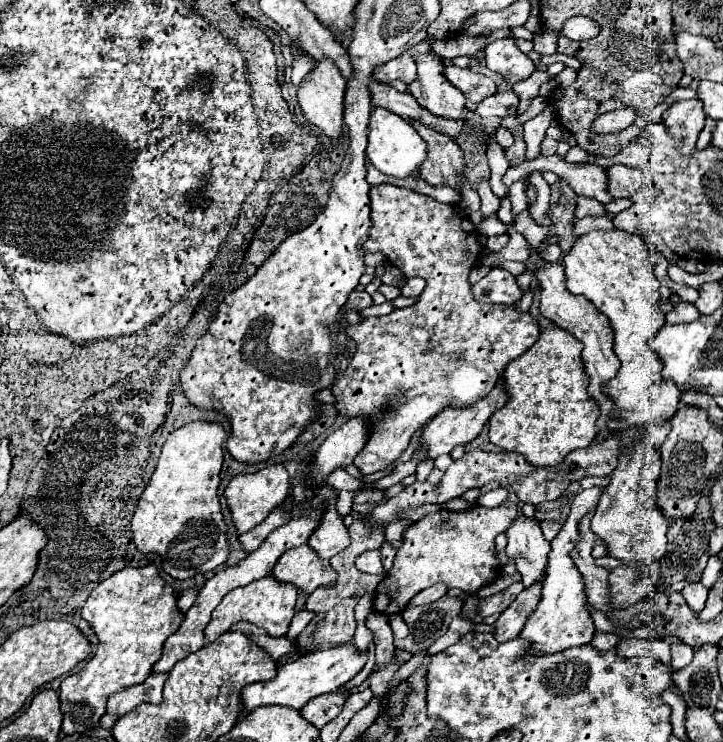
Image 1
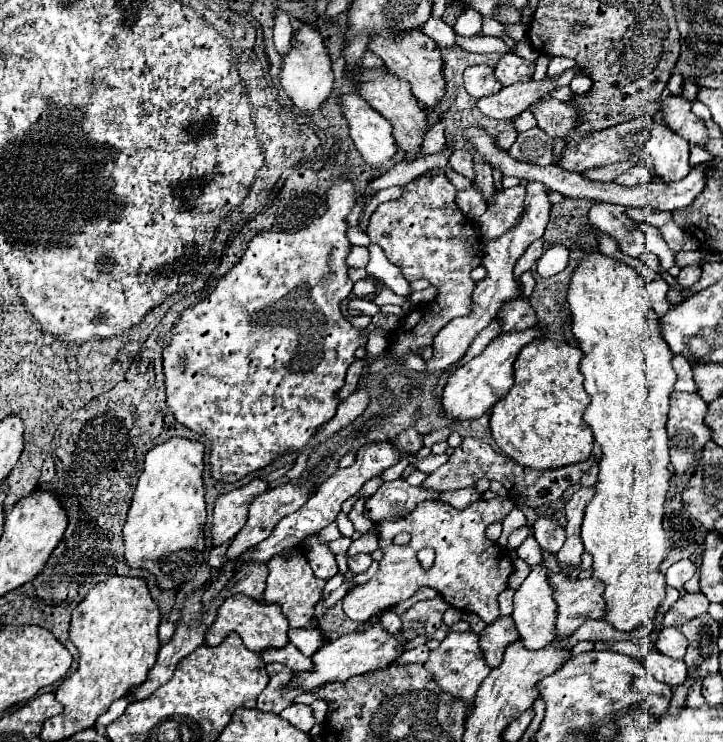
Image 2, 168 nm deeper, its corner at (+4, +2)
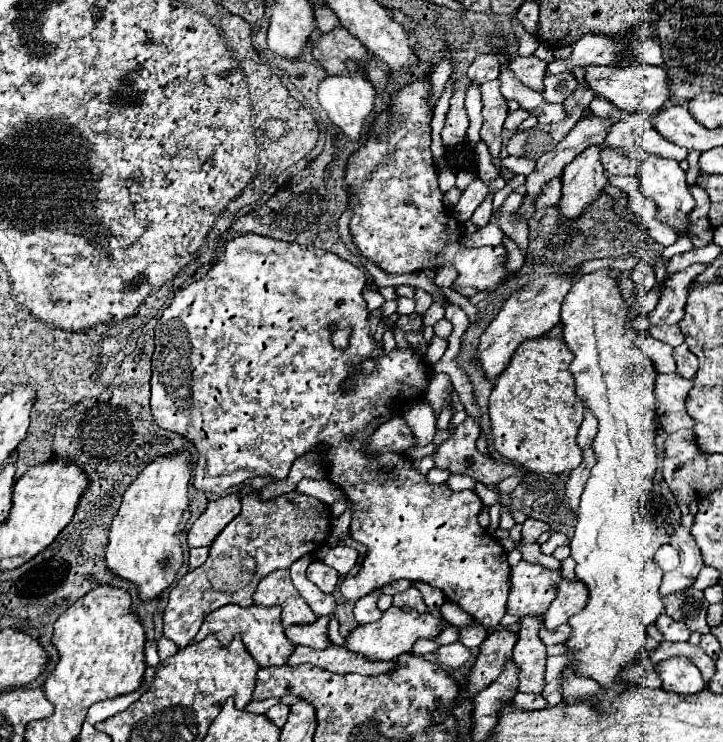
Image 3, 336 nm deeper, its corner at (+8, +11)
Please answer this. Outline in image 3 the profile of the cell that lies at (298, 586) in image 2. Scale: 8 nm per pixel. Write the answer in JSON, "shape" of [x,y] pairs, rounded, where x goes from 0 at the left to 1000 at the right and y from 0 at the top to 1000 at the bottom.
{"shape":[[[401,768],[373,771],[360,782],[354,801],[354,817],[390,817],[390,844],[401,841],[429,841],[437,836],[437,827],[426,817],[426,811],[412,801],[401,782]]]}

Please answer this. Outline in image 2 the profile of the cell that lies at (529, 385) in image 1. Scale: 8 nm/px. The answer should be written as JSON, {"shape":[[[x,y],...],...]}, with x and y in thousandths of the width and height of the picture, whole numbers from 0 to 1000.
{"shape":[[[763,457],[736,460],[719,473],[711,489],[711,519],[703,527],[703,532],[683,546],[678,565],[678,578],[686,600],[708,621],[741,635],[755,635],[811,621],[819,613],[819,578],[805,565],[805,551],[816,543],[816,535],[811,535],[811,527],[805,524],[802,484],[805,473],[799,468]]]}

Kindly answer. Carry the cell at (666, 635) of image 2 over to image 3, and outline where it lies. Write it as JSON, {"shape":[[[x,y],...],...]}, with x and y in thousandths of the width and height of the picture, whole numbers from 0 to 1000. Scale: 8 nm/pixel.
{"shape":[[[916,825],[916,830],[910,830],[907,844],[916,852],[916,857],[918,857],[921,865],[952,865],[952,860],[954,860],[954,852],[952,852],[949,841],[929,836],[918,825]]]}

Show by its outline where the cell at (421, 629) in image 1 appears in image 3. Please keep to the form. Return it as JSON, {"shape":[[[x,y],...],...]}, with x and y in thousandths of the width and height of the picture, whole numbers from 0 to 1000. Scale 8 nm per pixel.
{"shape":[[[567,792],[556,801],[548,801],[545,803],[545,817],[548,819],[570,819],[570,822],[578,822],[578,825],[589,825],[592,817],[586,814],[584,809],[584,801],[578,798],[578,792]]]}

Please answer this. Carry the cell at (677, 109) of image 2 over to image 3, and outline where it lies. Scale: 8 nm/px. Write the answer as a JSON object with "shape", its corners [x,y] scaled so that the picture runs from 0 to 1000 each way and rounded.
{"shape":[[[882,86],[882,89],[866,89],[866,92],[813,89],[811,111],[816,113],[816,119],[824,127],[835,129],[849,143],[855,143],[858,148],[871,151],[871,154],[888,151],[893,156],[905,156],[905,151],[910,151],[910,146],[916,146],[916,140],[929,137],[927,135],[927,108],[924,108],[921,94],[913,89],[899,89],[899,86]]]}

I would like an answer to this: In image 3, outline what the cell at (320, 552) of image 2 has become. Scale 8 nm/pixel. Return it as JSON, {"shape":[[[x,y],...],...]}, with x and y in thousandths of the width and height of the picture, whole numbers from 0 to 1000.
{"shape":[[[434,755],[434,757],[426,763],[423,776],[426,776],[426,782],[432,782],[432,784],[434,784],[445,798],[451,798],[451,801],[462,798],[465,787],[467,787],[467,782],[470,782],[467,771],[462,771],[462,765],[445,760],[443,755]]]}

